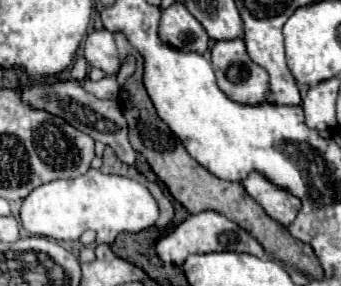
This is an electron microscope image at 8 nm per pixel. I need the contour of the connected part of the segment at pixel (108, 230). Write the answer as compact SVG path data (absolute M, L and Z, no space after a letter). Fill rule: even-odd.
M89 169L85 175L75 177L75 179L59 179L45 183L31 191L23 205L21 205L21 223L31 235L43 235L43 237L53 237L57 241L77 241L85 229L95 229L97 233L97 243L113 243L119 233L129 231L129 233L139 233L143 229L149 229L155 225L159 217L159 207L153 195L145 185L141 185L135 179L127 179L121 175L105 175L97 169Z

